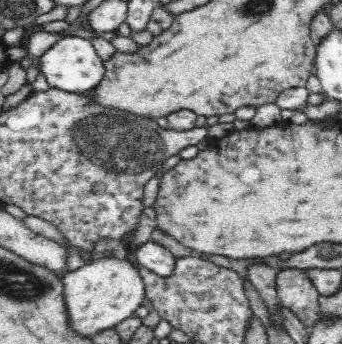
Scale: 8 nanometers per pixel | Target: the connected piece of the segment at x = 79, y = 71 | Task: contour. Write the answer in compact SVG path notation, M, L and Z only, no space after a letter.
M67 36L67 38L59 40L43 56L40 56L40 59L41 72L47 78L49 86L59 90L88 94L105 76L106 68L104 61L97 55L92 42L85 40L85 38Z

